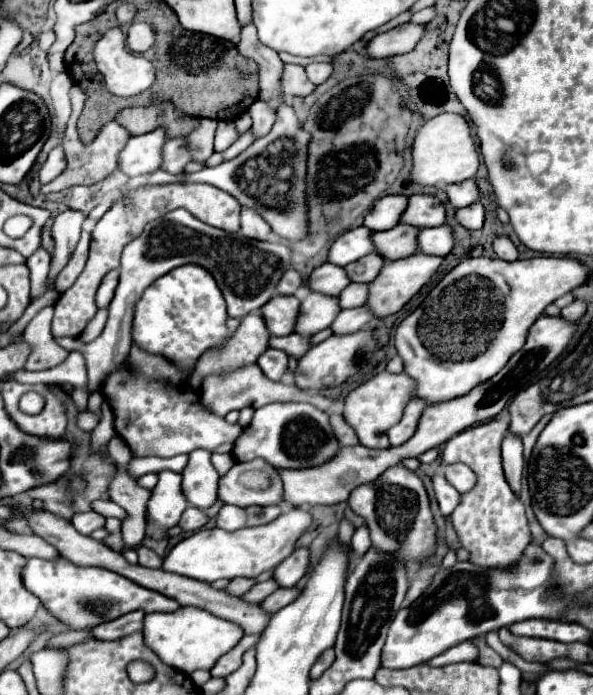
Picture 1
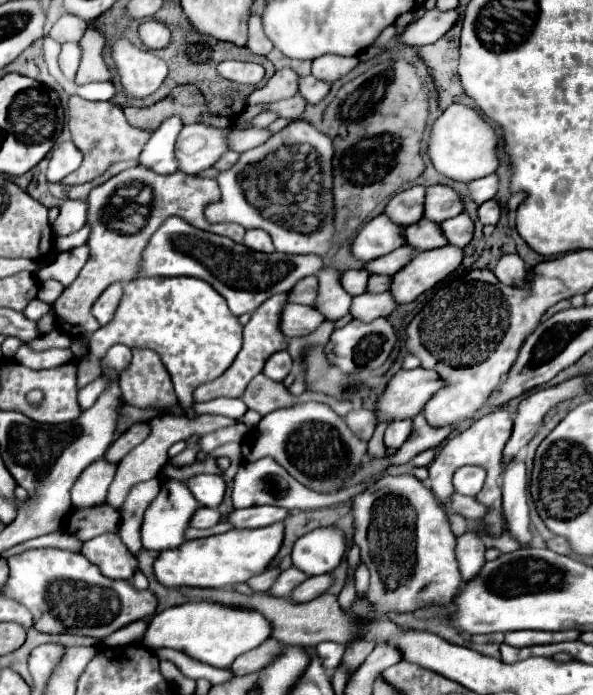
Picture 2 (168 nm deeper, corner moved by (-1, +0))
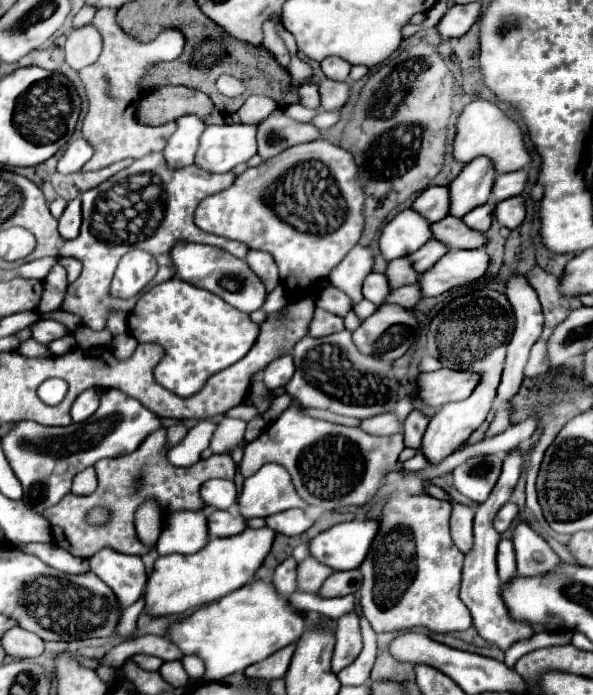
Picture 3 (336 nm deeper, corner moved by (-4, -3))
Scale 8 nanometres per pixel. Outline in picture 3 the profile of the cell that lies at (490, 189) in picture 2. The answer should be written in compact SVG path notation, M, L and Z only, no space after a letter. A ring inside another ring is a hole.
M517 170L517 172L501 174L501 176L495 180L491 200L493 200L493 202L501 202L501 200L505 200L505 198L517 196L517 194L523 192L525 184L527 184L527 170Z

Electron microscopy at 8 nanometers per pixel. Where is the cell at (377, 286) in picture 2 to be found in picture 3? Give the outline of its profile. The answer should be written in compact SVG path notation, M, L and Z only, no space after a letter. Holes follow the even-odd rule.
M397 258L397 260L391 260L385 274L387 274L389 284L391 284L393 288L405 286L405 284L415 284L417 278L419 278L419 274L417 274L415 268L411 266L409 258Z

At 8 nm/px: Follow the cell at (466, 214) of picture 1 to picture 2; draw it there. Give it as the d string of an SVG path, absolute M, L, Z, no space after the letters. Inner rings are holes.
M494 199L484 201L478 207L478 219L480 219L482 225L496 225L498 219L500 219L500 205Z

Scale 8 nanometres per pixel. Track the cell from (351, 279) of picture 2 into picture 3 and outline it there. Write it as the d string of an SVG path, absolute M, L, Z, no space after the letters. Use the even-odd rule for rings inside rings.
M371 272L363 284L363 296L367 300L371 300L373 304L383 304L385 298L387 298L387 292L391 292L391 286L387 282L387 276L385 274L377 274L377 272Z

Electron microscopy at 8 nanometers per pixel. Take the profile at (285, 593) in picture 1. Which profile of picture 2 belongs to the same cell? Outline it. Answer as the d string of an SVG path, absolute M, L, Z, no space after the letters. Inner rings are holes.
M318 575L318 577L308 577L304 583L300 583L300 587L296 587L296 591L292 591L290 599L294 603L306 603L316 599L320 593L324 593L332 583L330 575Z

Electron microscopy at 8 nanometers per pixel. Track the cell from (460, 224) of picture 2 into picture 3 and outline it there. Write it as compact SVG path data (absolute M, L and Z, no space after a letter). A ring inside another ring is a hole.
M487 202L483 206L477 206L475 210L467 212L467 216L463 218L463 222L467 226L471 226L473 230L479 230L479 232L487 232L491 222L493 222L493 210L495 210L495 202Z

